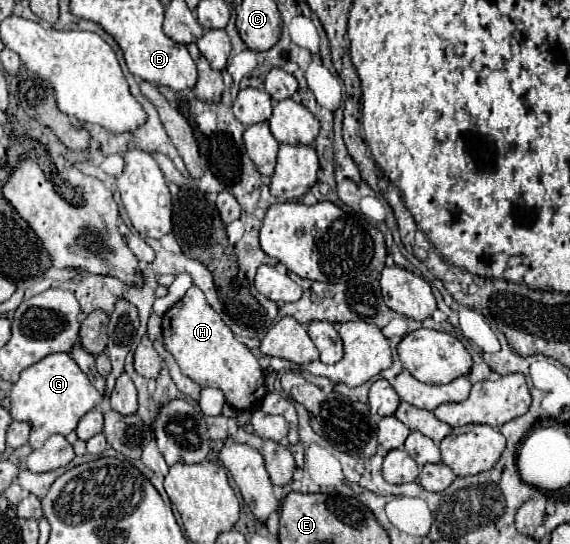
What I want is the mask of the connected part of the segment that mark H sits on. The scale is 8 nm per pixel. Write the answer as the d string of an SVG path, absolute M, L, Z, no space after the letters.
M191 287L163 315L163 345L177 359L181 371L201 387L217 387L225 393L231 407L239 411L251 409L267 395L265 373L255 355L233 337L233 331L223 323L219 313L211 309L201 289Z

